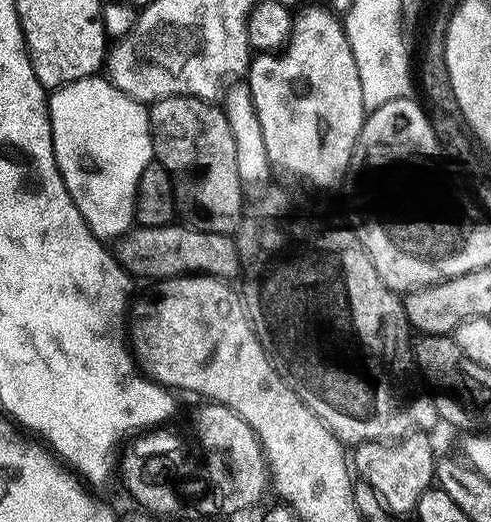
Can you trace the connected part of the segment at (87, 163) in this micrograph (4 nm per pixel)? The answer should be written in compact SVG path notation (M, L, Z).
M97 74L55 89L48 98L48 117L58 170L74 206L98 239L115 241L133 227L138 178L154 160L148 108Z

